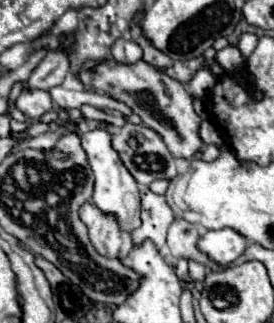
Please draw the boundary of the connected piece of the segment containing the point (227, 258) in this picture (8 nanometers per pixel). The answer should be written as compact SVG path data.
M221 228L221 230L209 230L199 240L199 250L209 254L211 260L217 264L229 264L235 258L239 258L247 248L247 238L237 234L233 228Z

